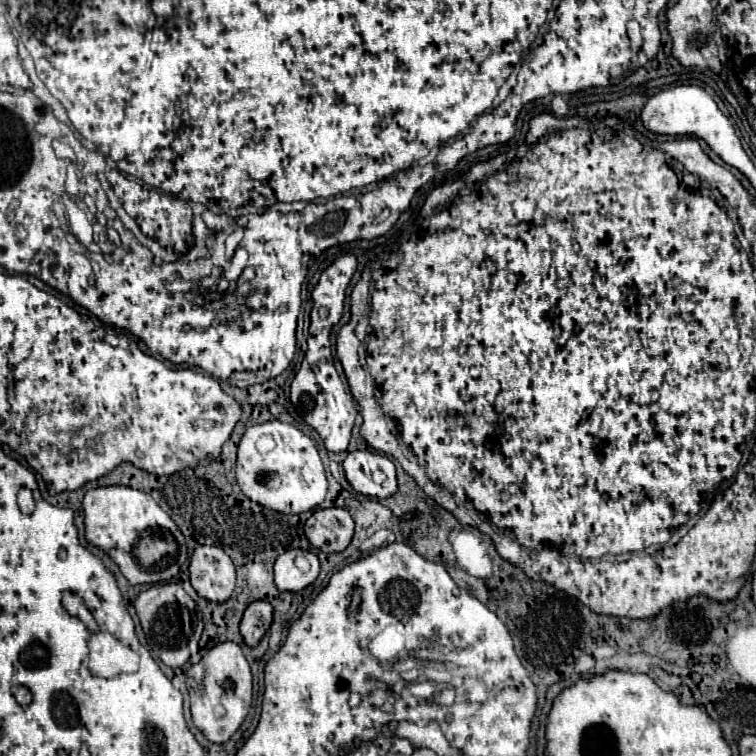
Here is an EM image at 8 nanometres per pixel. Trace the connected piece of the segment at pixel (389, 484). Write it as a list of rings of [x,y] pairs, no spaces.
[[[353,451],[343,461],[345,477],[357,493],[387,499],[397,493],[395,465],[389,457],[373,451]]]

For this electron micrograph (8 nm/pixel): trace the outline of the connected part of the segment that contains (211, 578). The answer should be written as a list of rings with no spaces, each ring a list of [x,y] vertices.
[[[201,545],[189,559],[189,579],[199,597],[225,603],[235,589],[235,565],[223,549]]]

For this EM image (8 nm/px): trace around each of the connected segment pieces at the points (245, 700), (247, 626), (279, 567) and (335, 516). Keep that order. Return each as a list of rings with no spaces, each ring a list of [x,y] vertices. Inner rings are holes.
[[[233,641],[217,643],[209,649],[203,659],[189,667],[187,671],[187,689],[191,699],[191,715],[193,725],[205,735],[211,743],[225,743],[233,737],[233,733],[245,721],[249,707],[251,707],[251,693],[253,693],[253,677],[251,667],[241,651],[241,647]],[[225,681],[231,681],[231,687],[225,687]]]
[[[255,601],[245,609],[245,615],[241,619],[241,635],[249,647],[259,645],[261,637],[267,633],[267,629],[273,623],[273,607],[267,601]]]
[[[289,549],[275,561],[275,585],[279,591],[303,591],[319,575],[319,559],[311,551]],[[295,557],[305,557],[309,561],[309,571],[301,571],[295,565]]]
[[[317,509],[305,523],[305,535],[315,549],[337,553],[351,543],[353,527],[355,523],[347,509]]]

